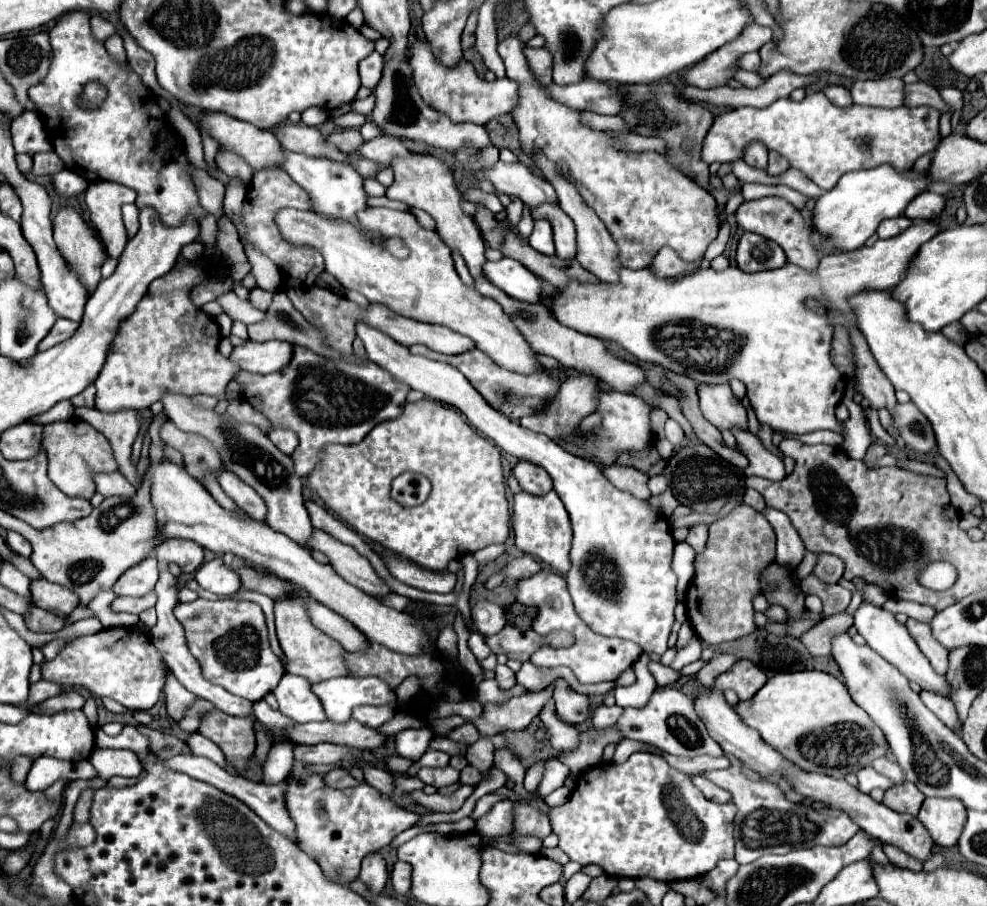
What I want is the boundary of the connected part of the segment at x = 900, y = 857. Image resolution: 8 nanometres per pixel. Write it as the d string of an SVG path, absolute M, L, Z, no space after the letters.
M883 845L883 851L885 851L887 859L889 859L895 867L909 869L909 871L921 871L921 869L923 869L923 863L915 861L913 857L907 857L907 853L903 853L901 849L895 849L893 845Z

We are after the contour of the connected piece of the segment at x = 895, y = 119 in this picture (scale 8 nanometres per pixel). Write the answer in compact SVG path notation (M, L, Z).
M809 93L799 103L777 99L763 109L737 107L719 115L703 141L703 161L727 163L743 159L747 145L761 141L767 149L783 155L793 169L803 171L807 179L829 191L847 171L879 165L891 165L899 173L911 169L919 157L931 153L939 143L939 117L941 113L931 107L879 109L851 105L839 109L827 101L825 93Z

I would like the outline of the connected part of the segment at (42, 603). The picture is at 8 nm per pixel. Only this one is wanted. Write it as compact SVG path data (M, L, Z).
M47 579L31 581L31 601L41 609L59 615L69 615L79 605L79 597L71 589L51 583Z

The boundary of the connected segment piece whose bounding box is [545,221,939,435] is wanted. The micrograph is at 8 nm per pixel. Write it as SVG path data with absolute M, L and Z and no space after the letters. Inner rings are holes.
M931 221L915 223L917 225L911 225L907 231L891 239L879 239L873 247L825 255L819 259L819 267L815 271L807 271L793 263L767 273L745 273L731 265L723 271L707 267L681 277L657 277L651 267L635 271L621 269L615 285L579 283L577 279L571 279L551 297L545 297L545 305L549 307L553 319L561 325L605 341L615 341L639 361L655 363L677 375L691 377L695 383L717 385L729 383L731 379L743 381L759 423L769 425L773 431L803 435L817 429L831 429L839 433L841 421L835 417L835 407L845 395L845 377L831 363L833 329L837 325L847 331L853 327L857 329L849 297L861 291L893 289L917 249L939 233L939 227ZM809 299L823 307L825 313L819 315L815 309L807 307Z

